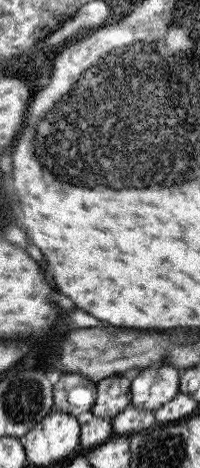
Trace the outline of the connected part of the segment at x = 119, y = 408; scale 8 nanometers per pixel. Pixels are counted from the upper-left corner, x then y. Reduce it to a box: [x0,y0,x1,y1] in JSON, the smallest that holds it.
[91,375,131,419]

